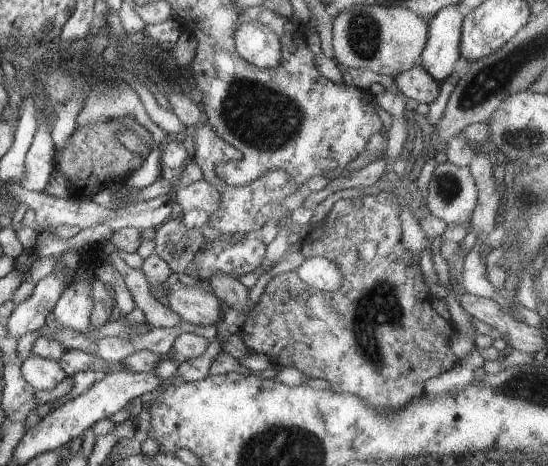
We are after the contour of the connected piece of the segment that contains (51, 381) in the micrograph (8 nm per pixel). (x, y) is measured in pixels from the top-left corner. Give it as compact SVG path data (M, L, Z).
M30 356L21 364L20 369L23 379L36 391L53 390L67 377L60 363L54 359Z

